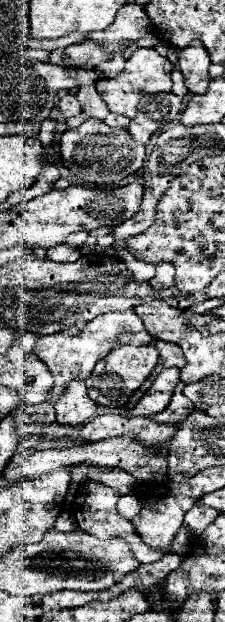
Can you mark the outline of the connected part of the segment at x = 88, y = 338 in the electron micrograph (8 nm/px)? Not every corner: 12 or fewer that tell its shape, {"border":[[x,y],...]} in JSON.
{"border":[[134,310],[96,316],[42,336],[34,354],[52,394],[86,380],[114,344],[154,338]]}

